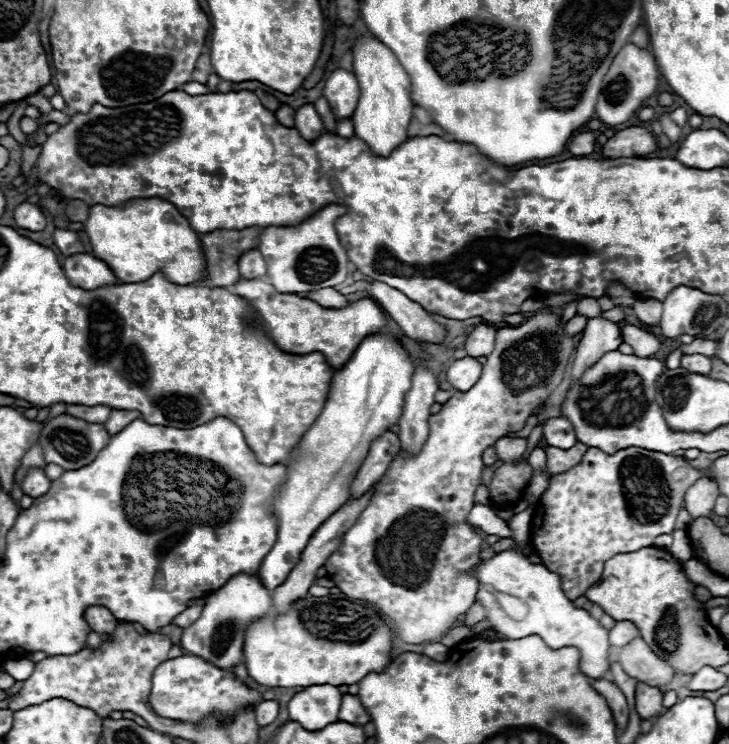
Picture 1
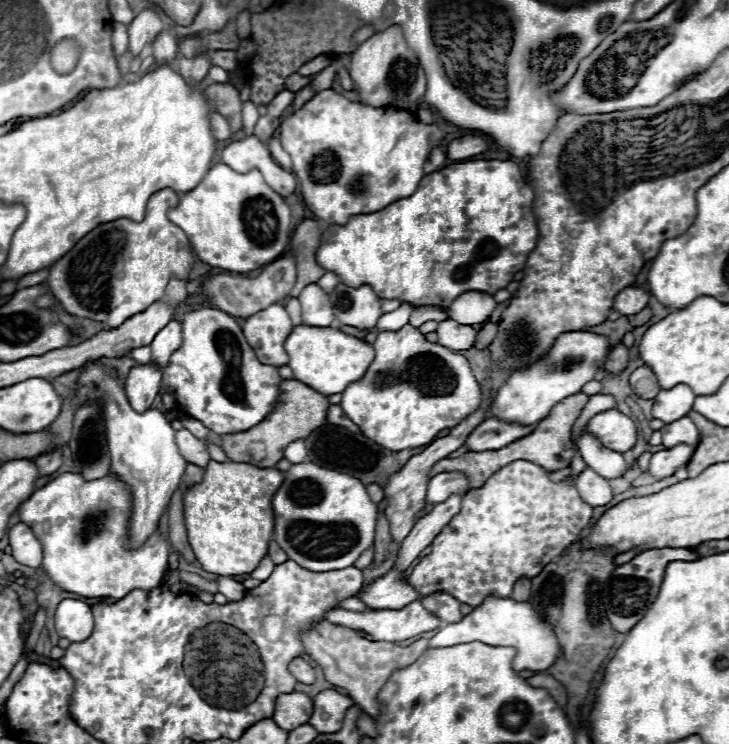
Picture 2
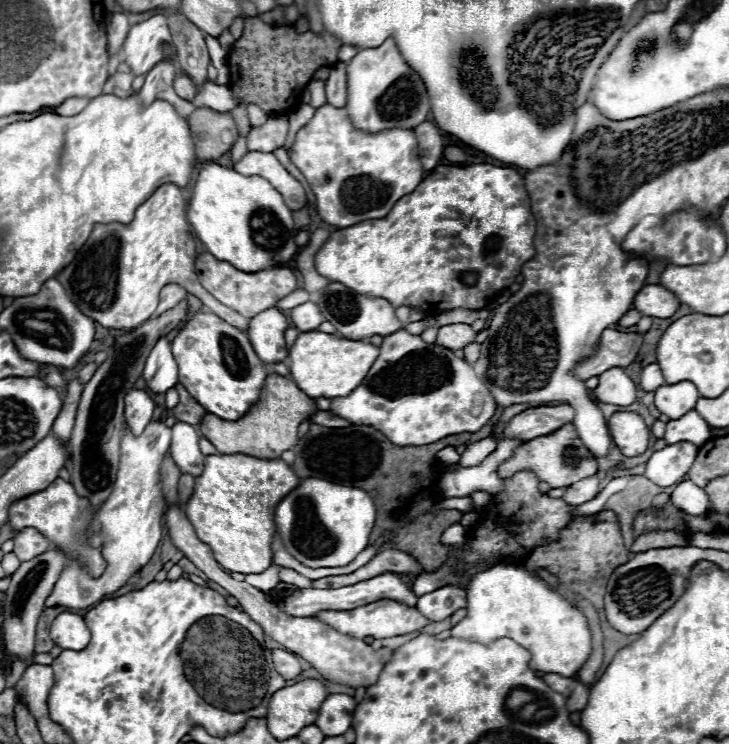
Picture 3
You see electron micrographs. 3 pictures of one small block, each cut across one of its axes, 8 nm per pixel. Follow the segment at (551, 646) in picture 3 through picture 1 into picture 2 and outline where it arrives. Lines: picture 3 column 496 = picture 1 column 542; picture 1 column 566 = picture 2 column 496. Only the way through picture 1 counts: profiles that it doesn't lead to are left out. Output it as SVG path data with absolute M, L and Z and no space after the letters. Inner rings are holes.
M488 596L480 606L474 608L474 612L464 616L460 622L442 626L436 632L436 636L428 642L428 648L448 648L454 644L476 642L476 640L490 644L490 646L514 648L516 656L512 660L512 668L516 672L520 672L520 670L534 670L534 672L546 670L556 662L558 652L560 652L558 640L552 632L552 626L536 614L536 610L532 608L530 602L516 602L510 598L494 598L494 596Z

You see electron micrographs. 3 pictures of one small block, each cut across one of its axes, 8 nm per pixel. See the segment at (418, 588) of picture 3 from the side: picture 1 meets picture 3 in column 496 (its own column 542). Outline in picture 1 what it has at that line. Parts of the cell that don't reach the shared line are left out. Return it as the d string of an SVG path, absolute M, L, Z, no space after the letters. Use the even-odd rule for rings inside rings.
M588 448L580 464L576 464L568 472L554 474L550 478L550 484L540 496L540 502L536 504L532 514L530 544L534 552L542 558L542 564L550 572L556 572L560 576L564 594L570 600L576 600L600 580L604 562L608 558L618 552L636 552L640 548L652 546L654 538L660 534L672 534L674 520L682 510L682 498L686 490L702 476L706 476L706 472L692 468L688 460L664 452L644 448L622 448L620 452L606 454L598 448Z

